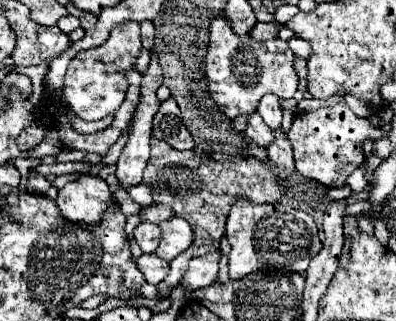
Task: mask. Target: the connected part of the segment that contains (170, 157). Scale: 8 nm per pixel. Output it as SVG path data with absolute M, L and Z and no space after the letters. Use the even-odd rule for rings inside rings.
M151 137L151 157L143 181L153 185L155 203L169 205L177 213L177 217L183 217L193 227L193 243L185 253L171 261L169 277L157 287L159 297L169 297L171 289L183 279L187 263L193 257L219 249L219 239L223 237L229 207L237 201L237 197L249 199L251 203L279 203L287 193L287 189L283 189L279 177L275 175L275 169L269 169L265 161L259 161L255 157L239 157L235 161L229 161L229 157L225 157L223 153L213 153L213 149L175 151L157 137ZM203 183L207 183L207 187Z

